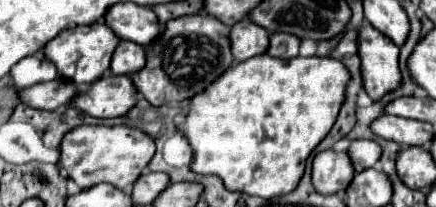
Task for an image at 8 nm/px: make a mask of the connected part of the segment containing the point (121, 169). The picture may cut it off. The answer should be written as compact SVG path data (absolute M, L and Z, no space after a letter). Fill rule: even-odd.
M79 125L69 135L65 135L61 143L61 169L81 187L89 189L97 183L111 183L123 191L129 191L133 183L139 179L143 169L155 155L155 139L141 129L117 125Z

